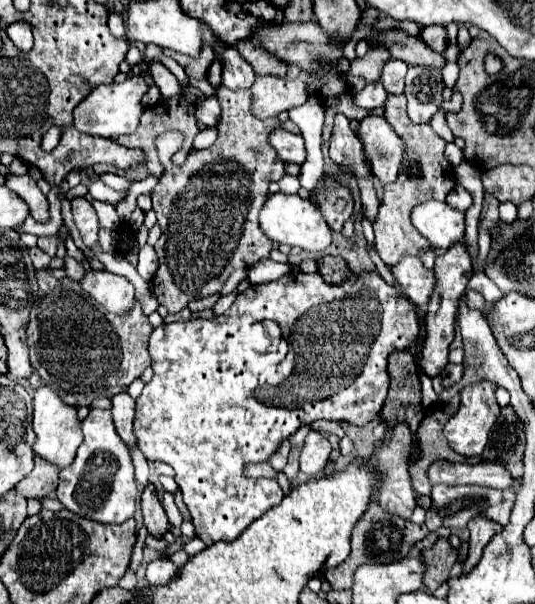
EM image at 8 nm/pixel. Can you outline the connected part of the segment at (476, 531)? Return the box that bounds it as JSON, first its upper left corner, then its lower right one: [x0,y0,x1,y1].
[463,517,503,573]

